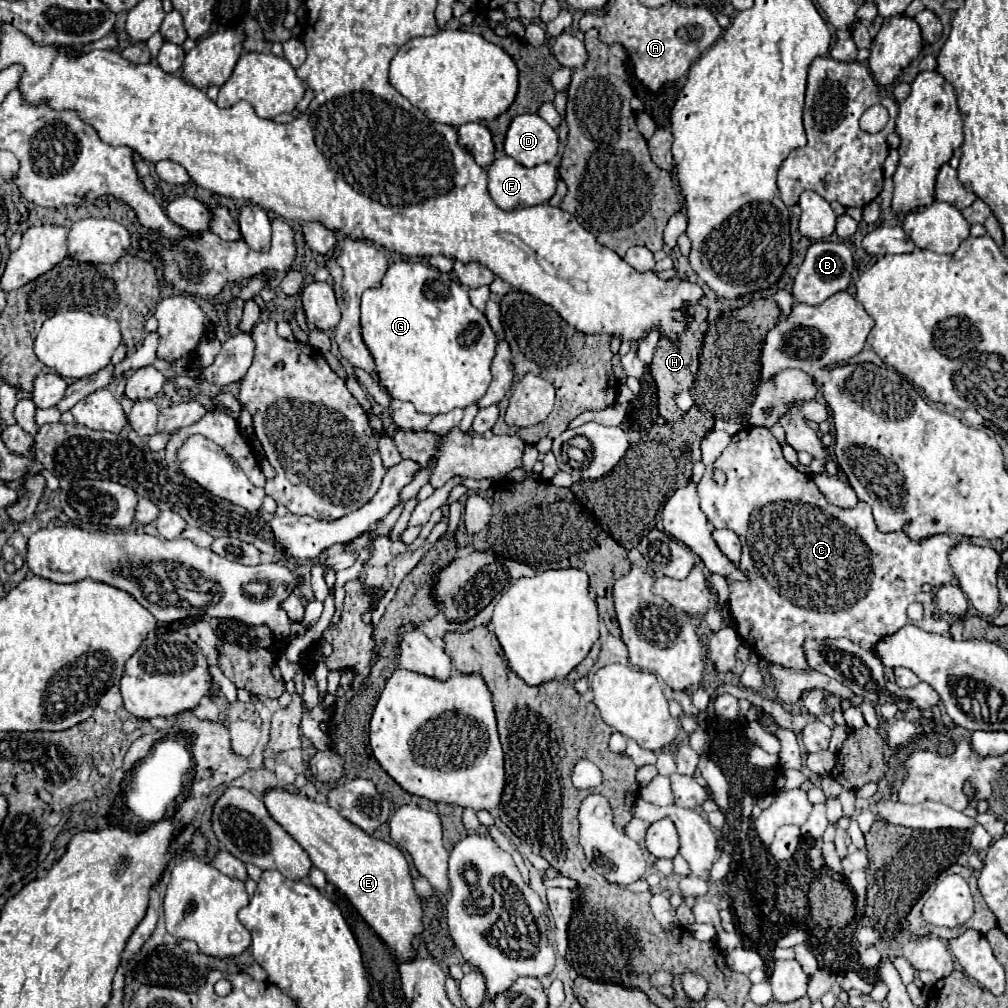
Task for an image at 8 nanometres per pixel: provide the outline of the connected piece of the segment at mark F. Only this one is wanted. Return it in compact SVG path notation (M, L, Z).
M500 157L492 163L492 167L488 167L488 191L492 201L504 211L548 203L556 191L556 167L552 163L544 163L526 169L510 157Z

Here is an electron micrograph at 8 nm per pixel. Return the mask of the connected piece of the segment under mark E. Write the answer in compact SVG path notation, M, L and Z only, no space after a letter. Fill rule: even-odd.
M280 787L266 789L262 799L270 817L300 843L312 865L326 873L326 879L348 897L382 941L398 957L412 959L416 953L412 941L422 931L422 907L412 887L412 877L402 851L364 833L328 803L318 803L306 795L290 793Z

